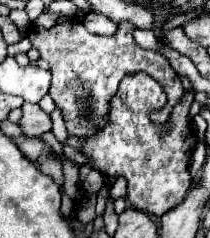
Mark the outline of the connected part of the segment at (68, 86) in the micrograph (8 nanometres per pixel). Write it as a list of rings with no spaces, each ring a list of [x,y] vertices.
[[[67,20],[65,24],[57,24],[53,28],[35,26],[29,30],[27,36],[33,42],[33,48],[37,48],[41,52],[41,58],[49,64],[49,96],[61,110],[69,136],[83,140],[91,134],[97,134],[107,124],[109,100],[115,96],[120,81],[126,75],[140,72],[137,70],[157,76],[169,96],[169,112],[173,112],[173,108],[179,104],[183,96],[183,86],[177,72],[171,68],[169,60],[159,50],[145,50],[137,46],[131,36],[133,28],[135,26],[131,22],[121,22],[115,36],[97,36],[87,32],[81,22]]]

